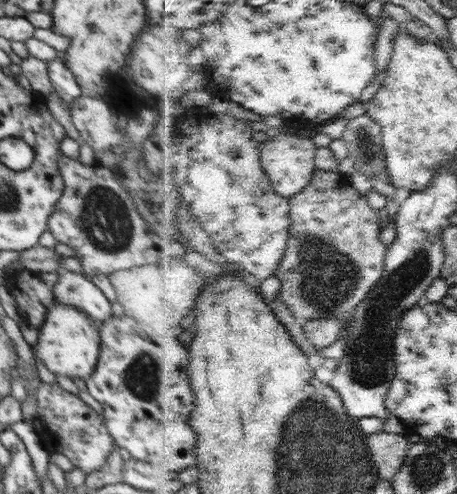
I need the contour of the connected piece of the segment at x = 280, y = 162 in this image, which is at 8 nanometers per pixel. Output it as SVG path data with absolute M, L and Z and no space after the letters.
M295 131L282 132L279 137L268 138L260 147L261 160L273 183L276 191L283 197L296 197L311 185L317 172L318 146L313 142L312 136L305 137Z

